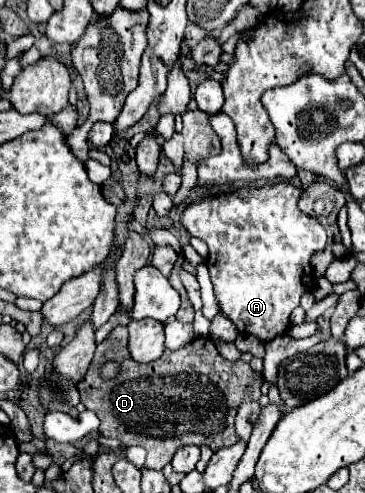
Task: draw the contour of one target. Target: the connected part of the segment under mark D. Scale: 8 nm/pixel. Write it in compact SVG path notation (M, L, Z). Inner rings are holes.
M116 326L104 338L104 342L100 342L96 346L94 360L92 360L88 372L84 374L84 378L78 382L82 404L100 418L100 432L104 436L118 438L124 448L128 448L128 446L146 448L148 456L146 456L144 466L154 468L154 470L162 470L172 460L172 456L176 454L176 450L180 446L186 446L186 444L202 446L204 444L212 452L216 452L222 446L232 446L234 442L240 440L234 430L234 416L238 412L240 400L244 394L254 396L254 400L258 400L260 384L262 384L262 378L254 376L252 368L246 362L242 362L242 360L230 362L230 360L222 358L220 352L216 350L216 344L212 342L212 338L194 338L180 350L174 350L174 352L164 350L164 354L158 360L148 362L148 364L138 364L130 358L126 342L128 342L126 326ZM106 360L118 360L122 364L122 376L118 376L118 380L112 380L110 384L102 382L98 378L98 368Z

